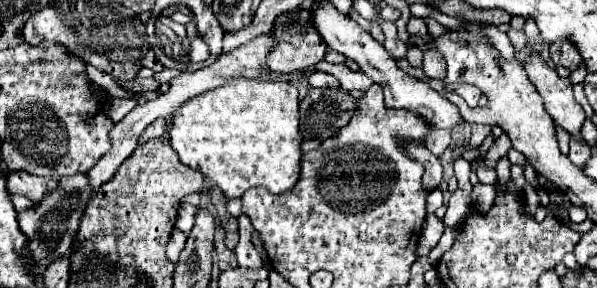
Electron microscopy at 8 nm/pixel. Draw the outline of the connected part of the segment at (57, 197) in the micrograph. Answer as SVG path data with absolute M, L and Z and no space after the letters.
M74 174L74 178L62 178L60 188L46 198L46 202L40 202L36 210L18 214L20 230L30 240L30 256L34 264L40 264L44 258L52 262L52 258L58 258L68 252L80 224L80 216L84 214L84 208L90 200L90 186L86 186L86 174Z

